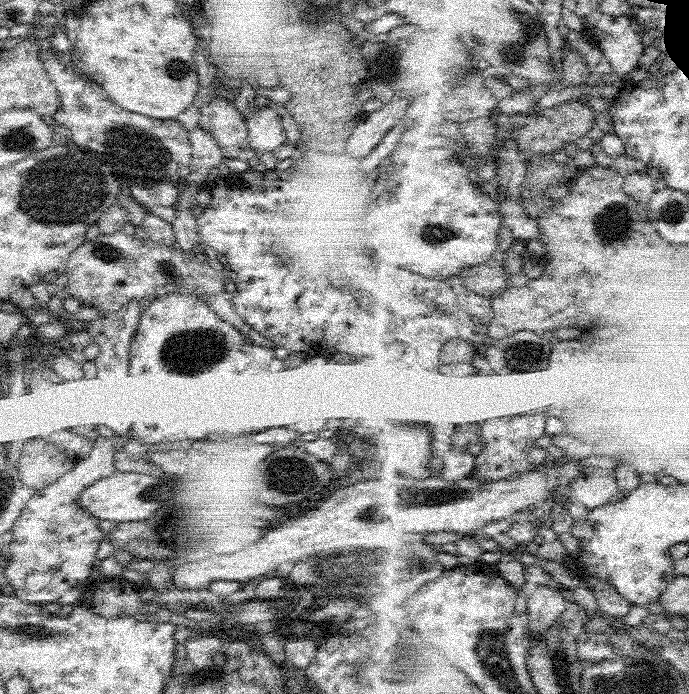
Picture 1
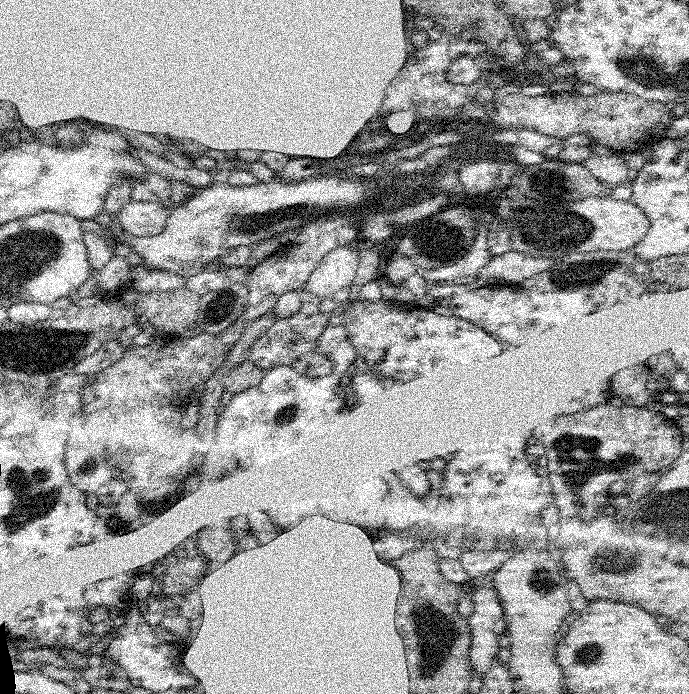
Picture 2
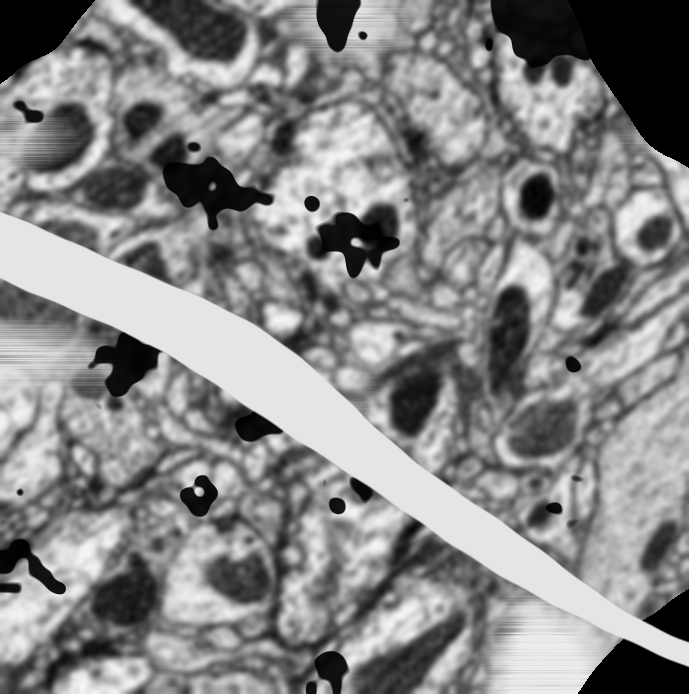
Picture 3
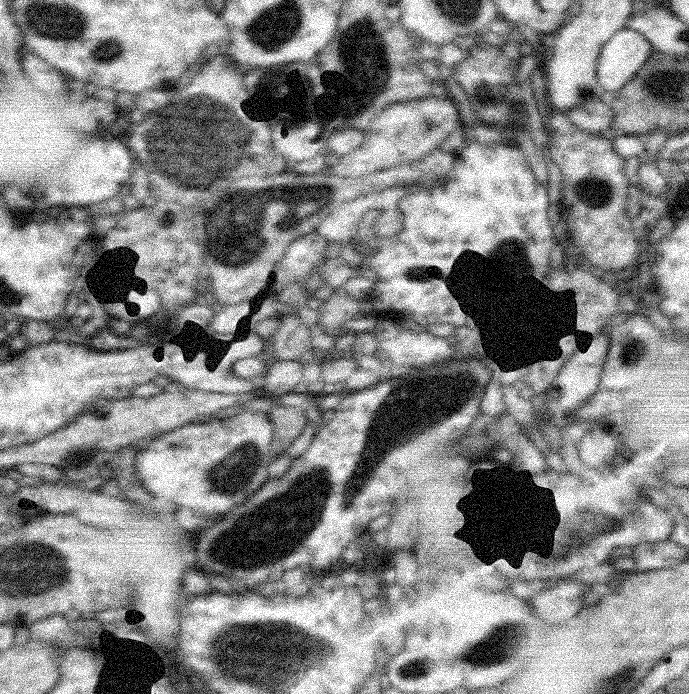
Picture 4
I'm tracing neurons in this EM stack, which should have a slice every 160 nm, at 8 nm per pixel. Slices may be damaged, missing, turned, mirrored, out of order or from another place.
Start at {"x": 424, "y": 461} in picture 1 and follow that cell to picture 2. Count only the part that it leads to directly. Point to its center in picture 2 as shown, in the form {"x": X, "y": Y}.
{"x": 335, "y": 271}

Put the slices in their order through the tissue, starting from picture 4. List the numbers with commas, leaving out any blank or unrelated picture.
4, 3, 2, 1

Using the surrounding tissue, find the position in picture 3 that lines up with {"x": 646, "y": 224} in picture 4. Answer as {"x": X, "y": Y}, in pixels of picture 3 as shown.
{"x": 480, "y": 89}

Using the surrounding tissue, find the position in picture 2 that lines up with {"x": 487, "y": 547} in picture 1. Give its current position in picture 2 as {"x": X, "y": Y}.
{"x": 263, "y": 162}

